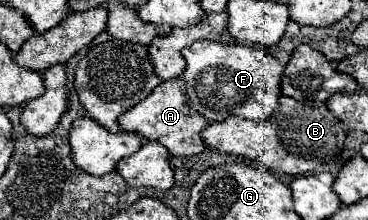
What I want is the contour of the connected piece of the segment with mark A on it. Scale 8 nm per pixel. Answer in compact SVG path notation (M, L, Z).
M182 77L162 81L152 91L152 95L142 99L138 105L134 105L130 111L126 111L124 117L120 117L122 129L140 133L148 141L160 141L170 151L170 155L176 155L176 157L192 157L192 155L202 153L206 149L206 145L204 145L200 133L208 125L208 121L198 111L194 111L192 105L188 103L184 85L186 85L186 81Z

